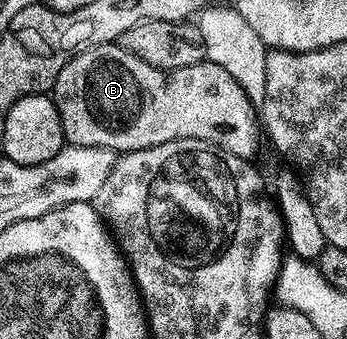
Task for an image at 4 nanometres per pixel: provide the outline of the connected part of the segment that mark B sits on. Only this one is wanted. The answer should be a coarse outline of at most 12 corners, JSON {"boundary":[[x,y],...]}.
{"boundary":[[80,50],[52,97],[71,146],[204,140],[251,159],[256,114],[209,60]]}

